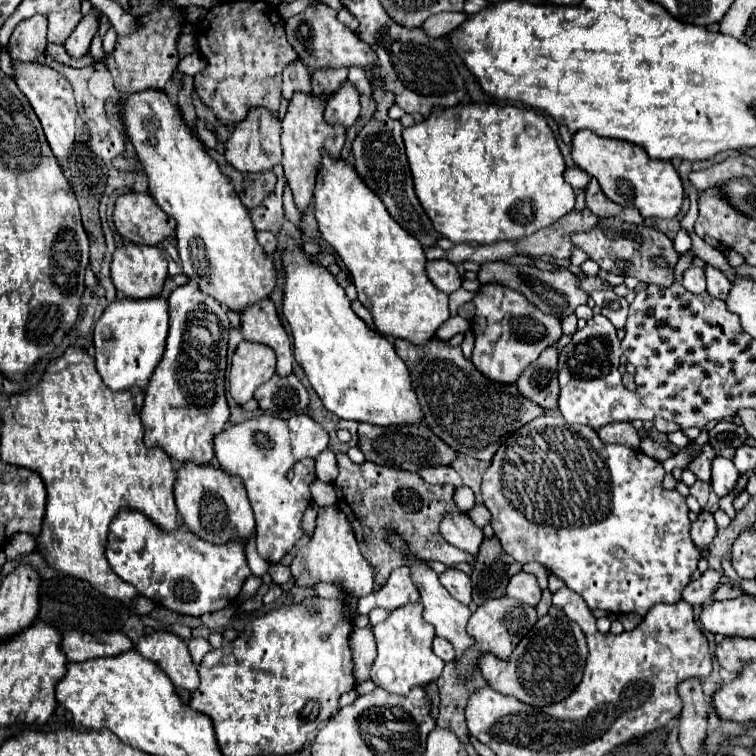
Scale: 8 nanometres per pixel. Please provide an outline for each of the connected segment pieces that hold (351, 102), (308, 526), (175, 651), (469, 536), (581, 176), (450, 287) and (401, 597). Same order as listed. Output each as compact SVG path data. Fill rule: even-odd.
M352 82L342 84L342 88L328 98L326 110L324 110L324 120L328 124L340 124L344 128L352 128L354 122L360 116L360 102L358 102L358 92Z
M312 504L308 510L306 510L306 514L304 514L304 522L302 522L302 528L304 528L304 532L306 534L312 534L312 530L314 530L314 526L316 526L316 504Z
M152 632L140 638L136 650L154 664L158 664L174 686L188 692L194 692L198 688L198 670L190 658L186 642L176 634Z
M446 512L442 522L440 522L440 534L446 538L450 544L470 552L478 554L478 546L484 540L482 528L478 528L468 514L456 514L456 512Z
M578 166L566 168L564 178L566 178L566 182L568 182L572 188L586 188L586 184L590 182L590 176L588 176L586 172L582 172Z
M448 260L426 262L426 274L434 282L434 286L440 288L442 292L454 292L462 286L462 280L460 280L456 266L450 264Z
M400 566L400 568L392 570L388 582L378 592L372 592L370 596L364 596L358 602L358 612L368 614L376 606L382 606L390 612L402 604L410 604L410 602L418 602L418 600L420 600L420 596L418 596L414 582L408 576L408 568Z

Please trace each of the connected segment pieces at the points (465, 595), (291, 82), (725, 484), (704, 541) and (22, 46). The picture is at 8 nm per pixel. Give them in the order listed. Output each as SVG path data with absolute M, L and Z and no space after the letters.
M450 568L448 572L444 572L440 576L440 582L442 586L450 592L452 598L456 598L460 604L468 606L470 600L472 600L472 586L470 586L470 576L456 570L456 568Z
M298 60L294 64L290 64L290 68L286 68L286 72L284 72L284 84L282 84L282 96L284 96L284 100L290 102L294 92L312 94L310 72L306 72L306 68L302 68L302 64L298 64Z
M716 456L712 460L712 488L714 488L714 492L720 498L726 496L734 488L738 474L740 472L736 470L736 466L734 466L732 460L722 458L722 456Z
M700 512L698 520L690 528L690 536L692 536L692 542L698 550L706 550L710 546L710 542L714 540L714 536L716 536L714 516L708 514L708 512Z
M36 14L20 22L8 42L8 52L16 62L34 62L46 48L46 16Z

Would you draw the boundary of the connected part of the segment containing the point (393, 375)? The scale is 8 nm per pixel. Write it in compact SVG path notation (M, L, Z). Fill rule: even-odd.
M288 238L284 252L284 268L288 282L284 286L284 316L294 338L294 358L302 366L322 404L342 420L356 420L374 426L422 426L422 408L412 388L410 372L396 354L392 342L388 342L386 336L374 332L354 314L344 288L338 286L334 276L324 266L314 264L308 254L296 248L292 238Z

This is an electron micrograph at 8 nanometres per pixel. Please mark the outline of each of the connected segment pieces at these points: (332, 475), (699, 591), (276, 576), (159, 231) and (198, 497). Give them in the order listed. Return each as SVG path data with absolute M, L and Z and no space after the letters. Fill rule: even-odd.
M324 450L324 452L320 452L320 456L318 458L314 458L314 462L316 462L316 474L318 474L318 478L322 480L322 482L334 482L336 478L338 478L338 466L336 466L336 456L334 456L334 452L332 450Z
M706 570L698 580L690 582L684 588L682 600L692 604L692 606L702 606L704 602L708 602L708 598L712 598L712 594L716 592L718 584L720 584L720 572Z
M282 564L270 565L268 573L277 584L284 584L292 578L289 567Z
M128 192L118 196L114 206L114 224L122 238L132 244L158 246L174 234L174 218L170 218L150 194Z
M182 464L176 476L174 496L182 524L206 542L226 544L232 540L248 540L254 534L254 514L250 512L242 480L238 476L226 476L218 466L214 470L214 466Z

